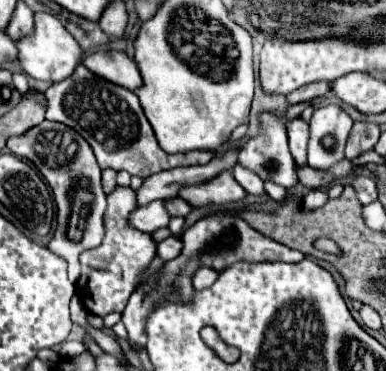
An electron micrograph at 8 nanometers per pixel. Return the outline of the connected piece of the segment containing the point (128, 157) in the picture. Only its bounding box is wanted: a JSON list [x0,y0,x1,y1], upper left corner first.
[44,65,212,179]

